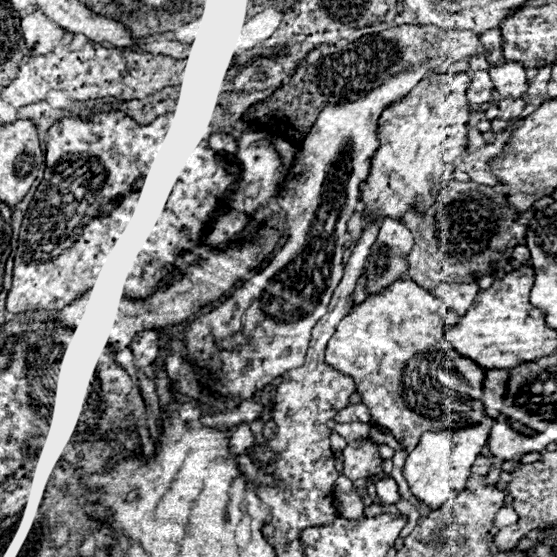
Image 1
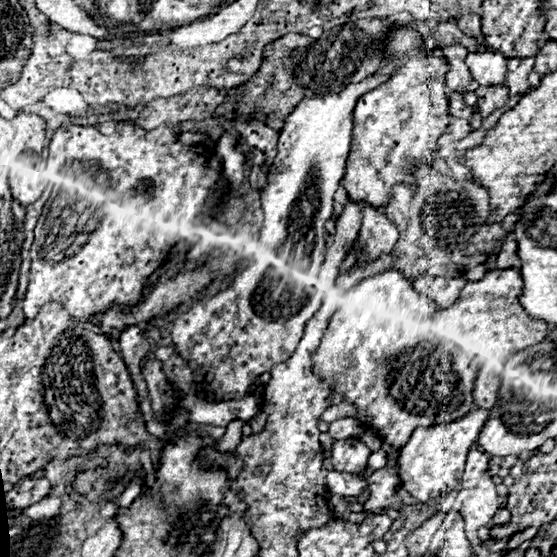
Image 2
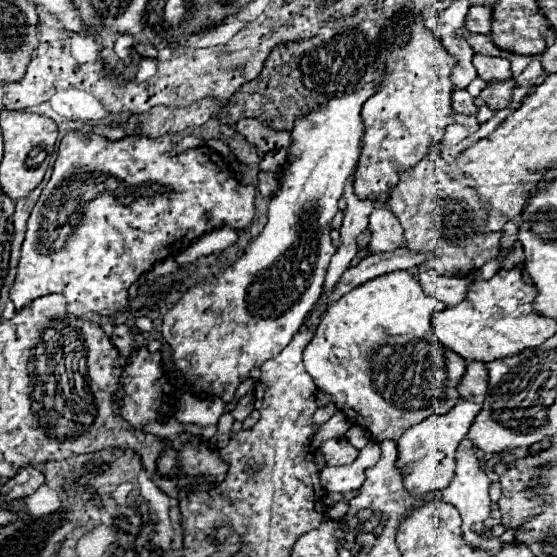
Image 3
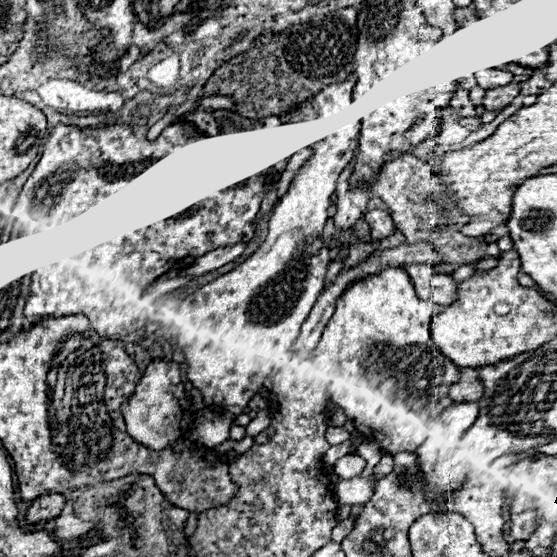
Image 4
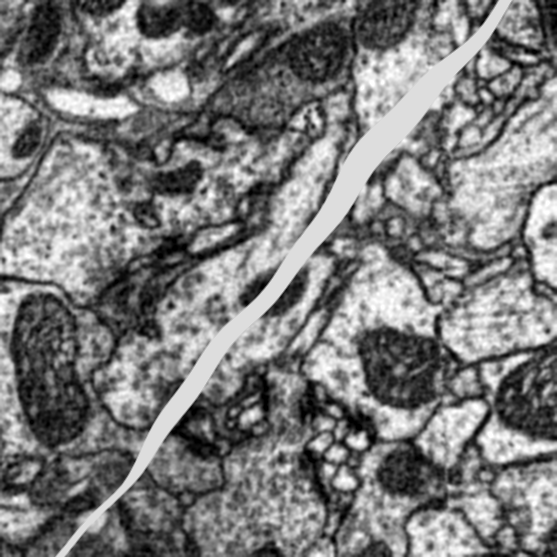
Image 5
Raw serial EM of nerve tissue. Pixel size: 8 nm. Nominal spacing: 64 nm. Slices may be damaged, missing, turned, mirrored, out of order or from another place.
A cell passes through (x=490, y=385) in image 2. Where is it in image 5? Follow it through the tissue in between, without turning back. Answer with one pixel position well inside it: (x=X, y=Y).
(x=465, y=384)

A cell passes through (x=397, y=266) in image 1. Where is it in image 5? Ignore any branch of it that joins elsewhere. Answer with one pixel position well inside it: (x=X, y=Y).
(x=395, y=226)

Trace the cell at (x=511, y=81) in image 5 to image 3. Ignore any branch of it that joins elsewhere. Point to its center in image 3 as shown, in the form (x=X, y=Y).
(x=497, y=95)

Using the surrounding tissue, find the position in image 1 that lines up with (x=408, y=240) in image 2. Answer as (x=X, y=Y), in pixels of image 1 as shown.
(x=422, y=246)

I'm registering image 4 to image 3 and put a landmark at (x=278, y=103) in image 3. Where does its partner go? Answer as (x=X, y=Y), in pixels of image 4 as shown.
(x=261, y=83)

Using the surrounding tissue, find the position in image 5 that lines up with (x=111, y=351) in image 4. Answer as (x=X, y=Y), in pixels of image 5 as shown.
(x=83, y=322)

